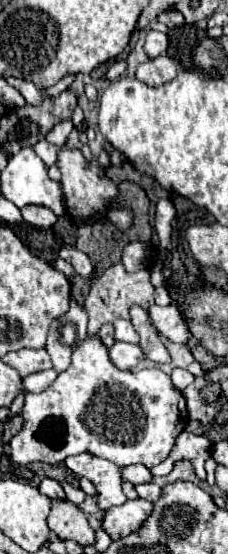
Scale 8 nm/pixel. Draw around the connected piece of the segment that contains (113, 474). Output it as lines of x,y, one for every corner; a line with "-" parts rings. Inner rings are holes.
82,453
80,457
68,457
66,467
78,477
86,477
92,481
102,513
108,507
122,505
126,501
126,495
122,493
122,467
106,459
98,459
90,453

